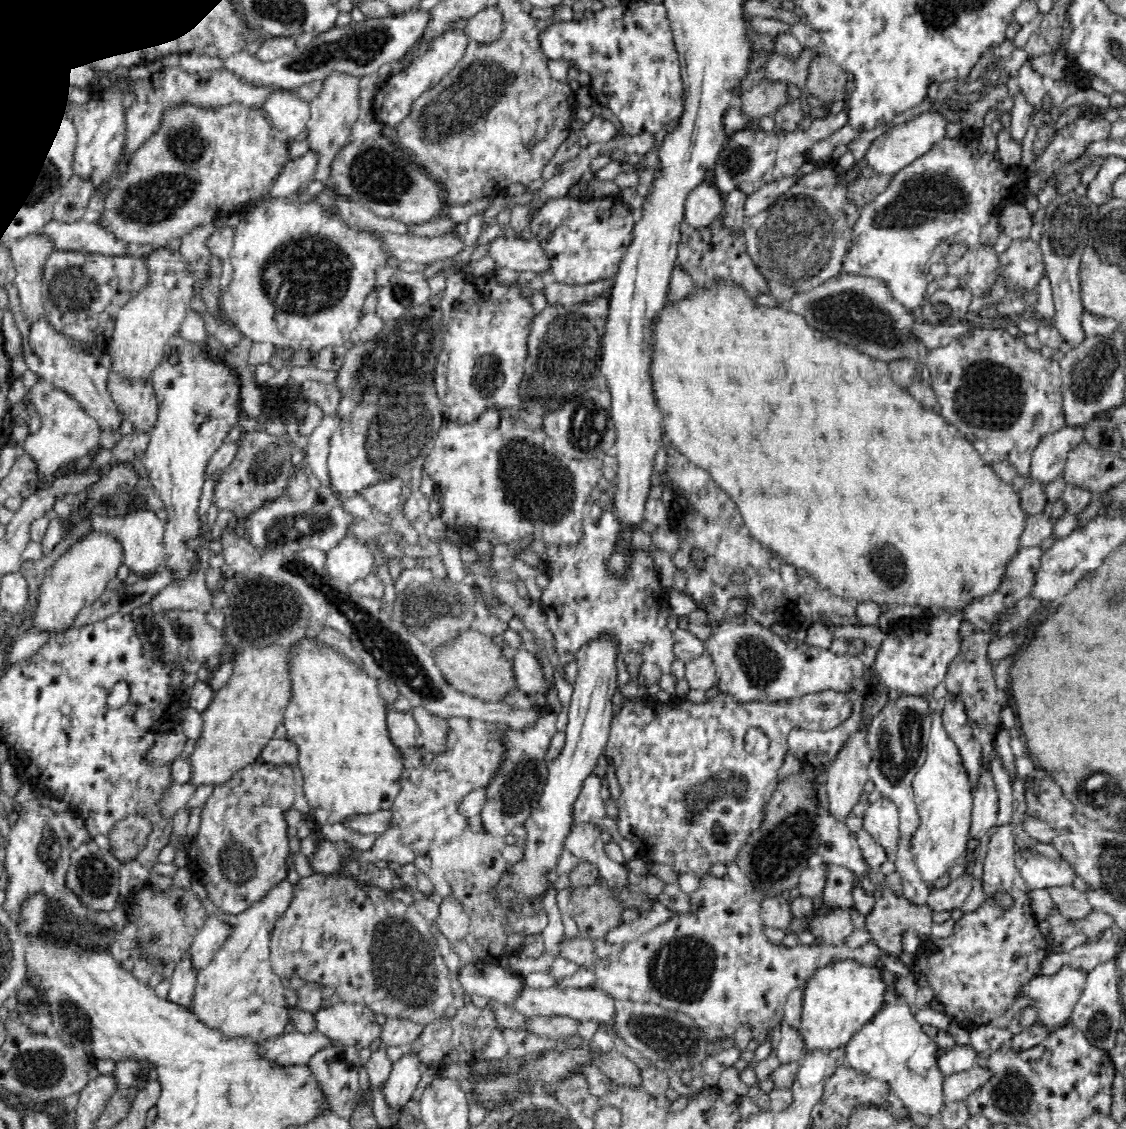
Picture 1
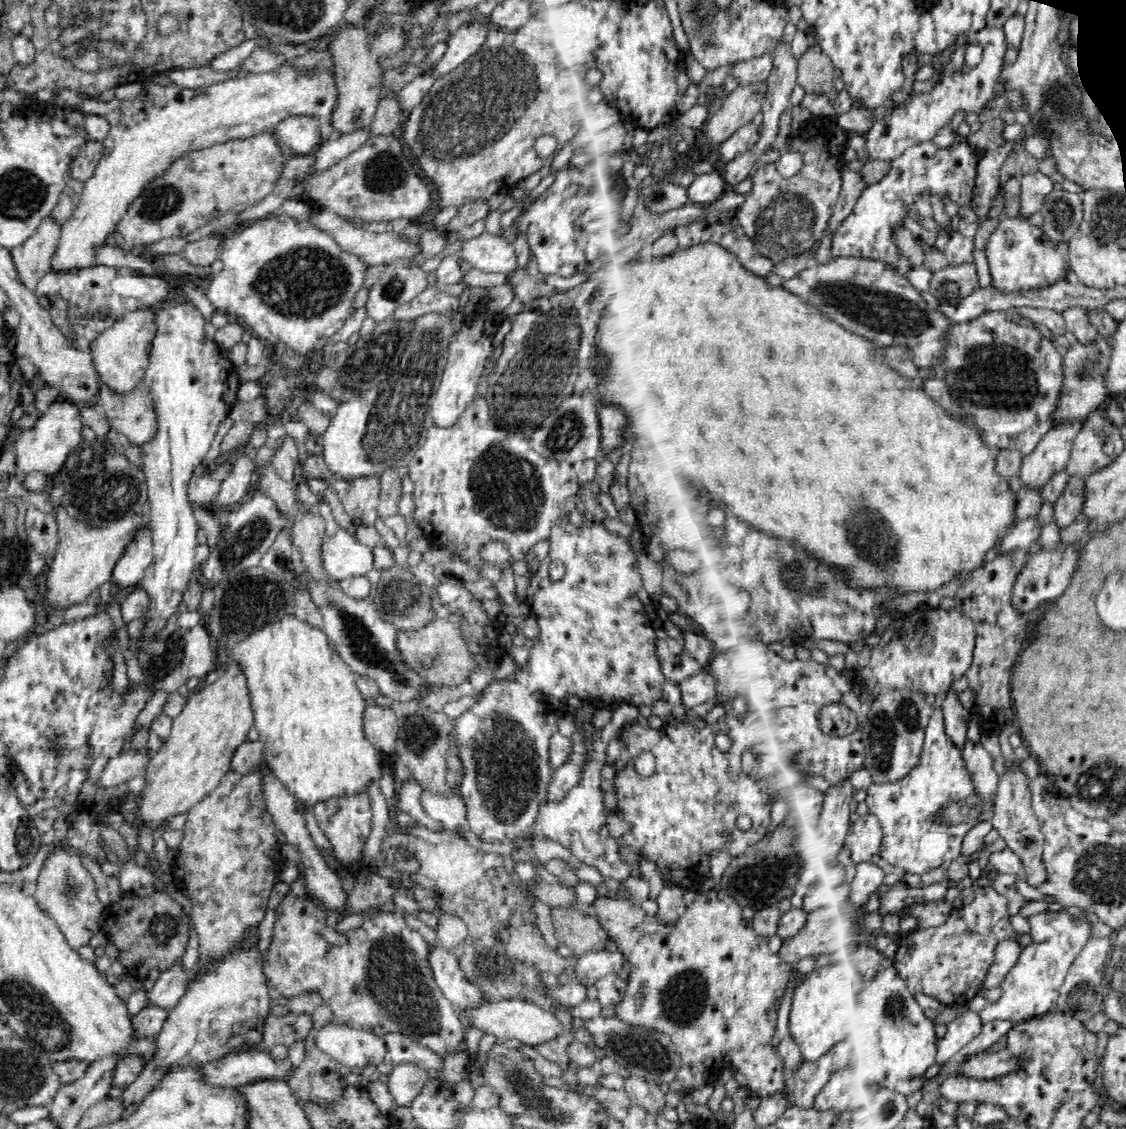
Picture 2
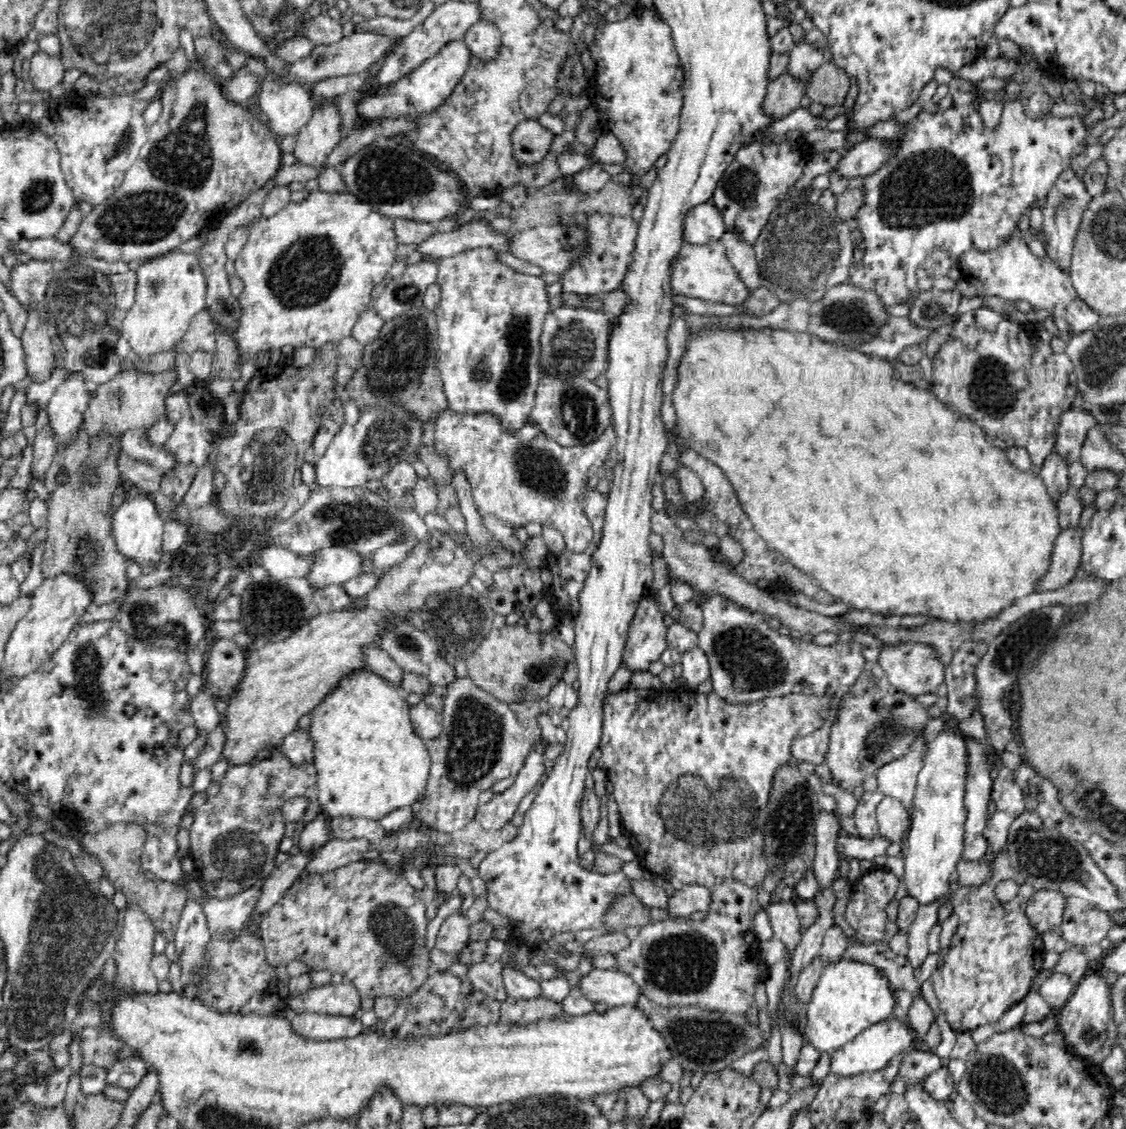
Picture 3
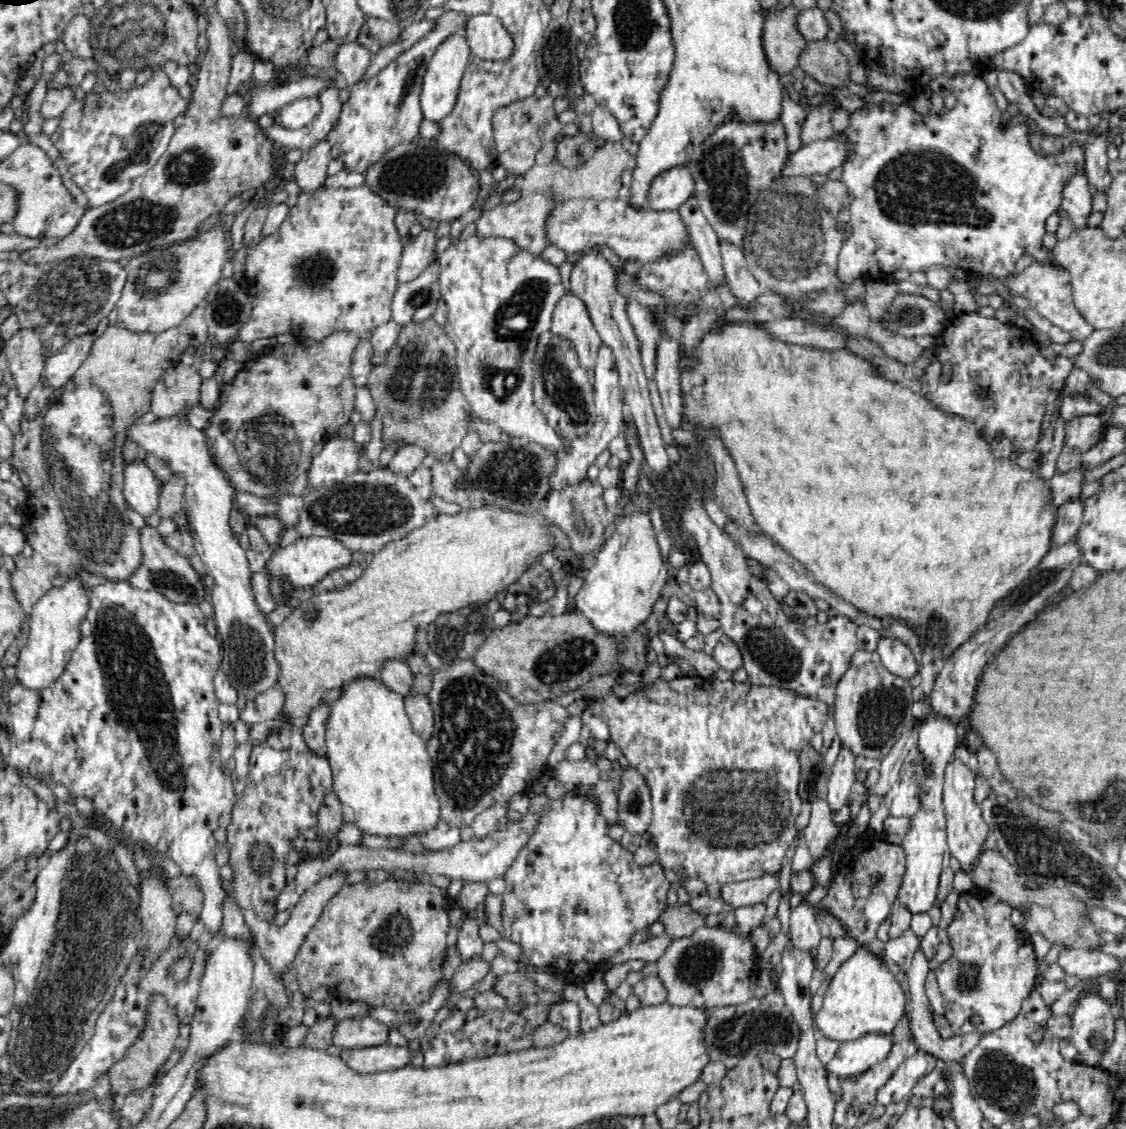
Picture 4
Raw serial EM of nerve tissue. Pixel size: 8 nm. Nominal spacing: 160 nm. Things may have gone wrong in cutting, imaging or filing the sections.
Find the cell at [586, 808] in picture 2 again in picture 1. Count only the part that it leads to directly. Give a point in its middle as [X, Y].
[590, 807]

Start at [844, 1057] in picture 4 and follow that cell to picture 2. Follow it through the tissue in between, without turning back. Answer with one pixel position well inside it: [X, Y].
[886, 1039]

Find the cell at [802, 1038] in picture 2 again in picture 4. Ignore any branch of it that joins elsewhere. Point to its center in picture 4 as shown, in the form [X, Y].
[864, 996]

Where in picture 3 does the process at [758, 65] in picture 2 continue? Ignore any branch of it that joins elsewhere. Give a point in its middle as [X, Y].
[804, 60]

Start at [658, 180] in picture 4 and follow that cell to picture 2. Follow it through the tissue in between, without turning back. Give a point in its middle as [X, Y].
[705, 189]

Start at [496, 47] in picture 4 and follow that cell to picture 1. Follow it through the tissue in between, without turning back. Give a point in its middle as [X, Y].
[485, 27]

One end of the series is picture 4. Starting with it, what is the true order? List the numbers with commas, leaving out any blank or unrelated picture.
4, 3, 1, 2

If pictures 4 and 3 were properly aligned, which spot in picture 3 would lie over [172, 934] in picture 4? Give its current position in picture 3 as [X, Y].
[151, 922]

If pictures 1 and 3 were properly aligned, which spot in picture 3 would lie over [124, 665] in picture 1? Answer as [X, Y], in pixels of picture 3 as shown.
[116, 672]

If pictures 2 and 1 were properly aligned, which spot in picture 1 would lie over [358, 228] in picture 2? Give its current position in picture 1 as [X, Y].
[348, 228]

